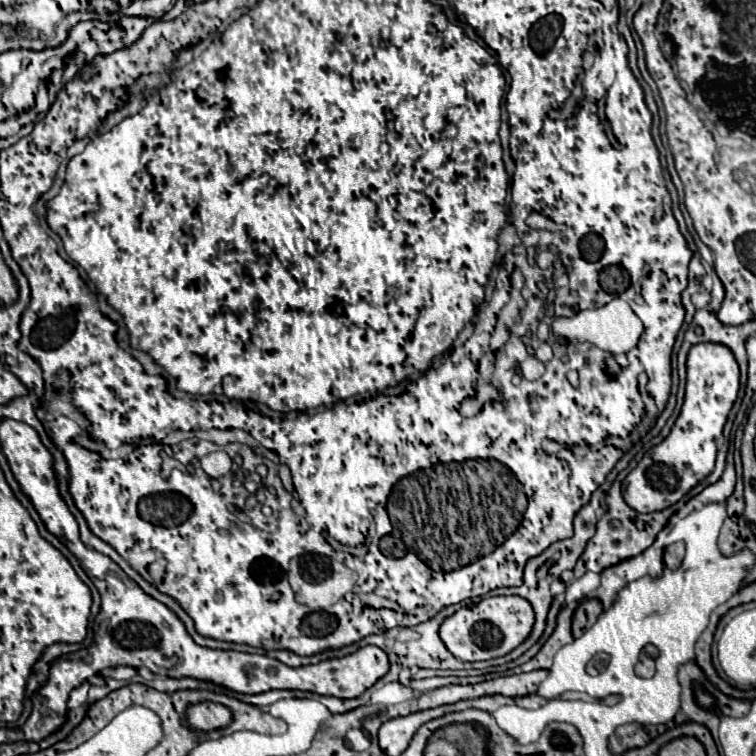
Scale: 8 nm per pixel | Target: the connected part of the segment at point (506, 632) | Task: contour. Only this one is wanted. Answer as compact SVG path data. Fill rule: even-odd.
M499 595L499 597L485 597L473 607L461 607L451 617L443 619L439 627L439 637L445 647L461 661L485 661L507 655L519 643L523 643L529 633L531 625L535 623L535 615L531 603L517 595Z

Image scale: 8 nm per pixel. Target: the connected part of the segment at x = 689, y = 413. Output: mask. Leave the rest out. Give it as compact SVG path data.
M697 343L687 355L685 401L669 435L651 449L653 463L647 467L647 453L623 481L623 499L639 513L653 513L677 503L693 485L705 479L715 465L717 441L727 415L739 393L739 365L729 347L721 343Z

